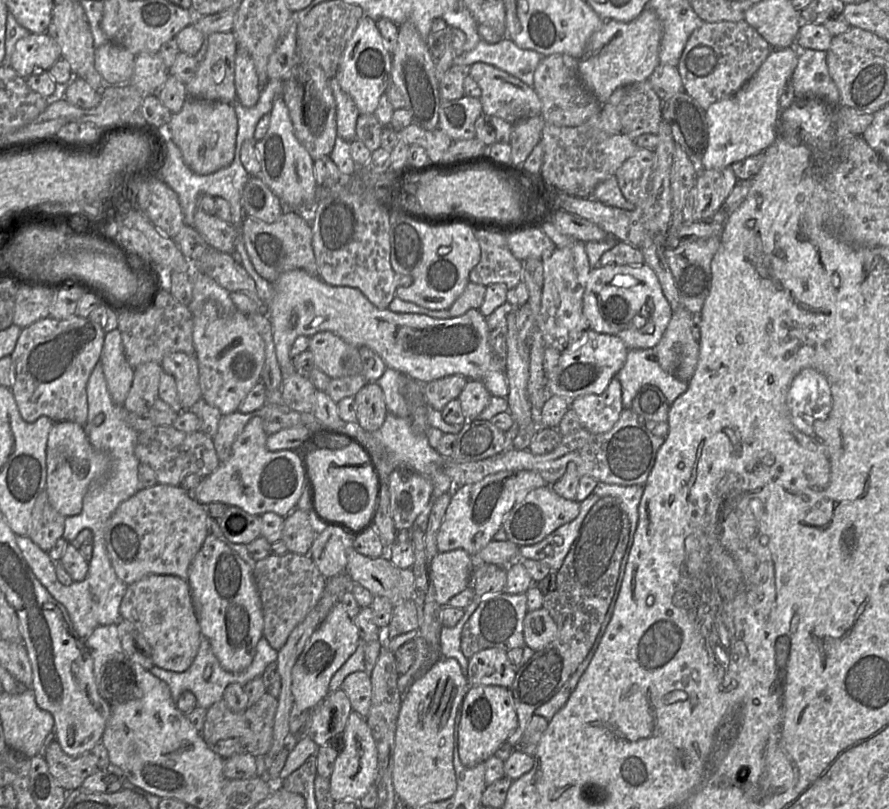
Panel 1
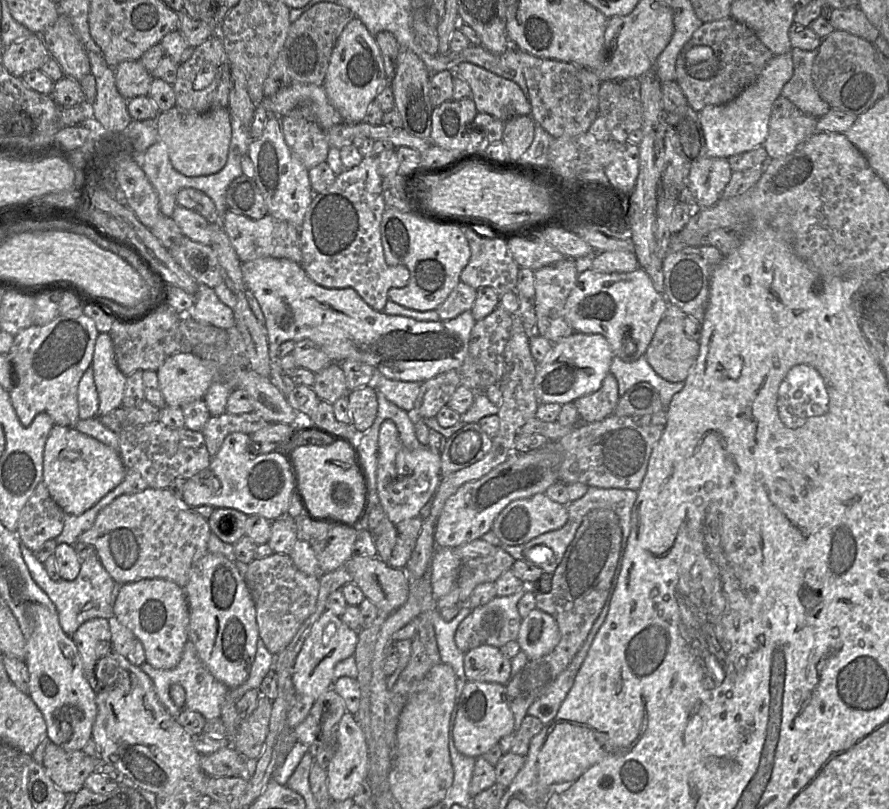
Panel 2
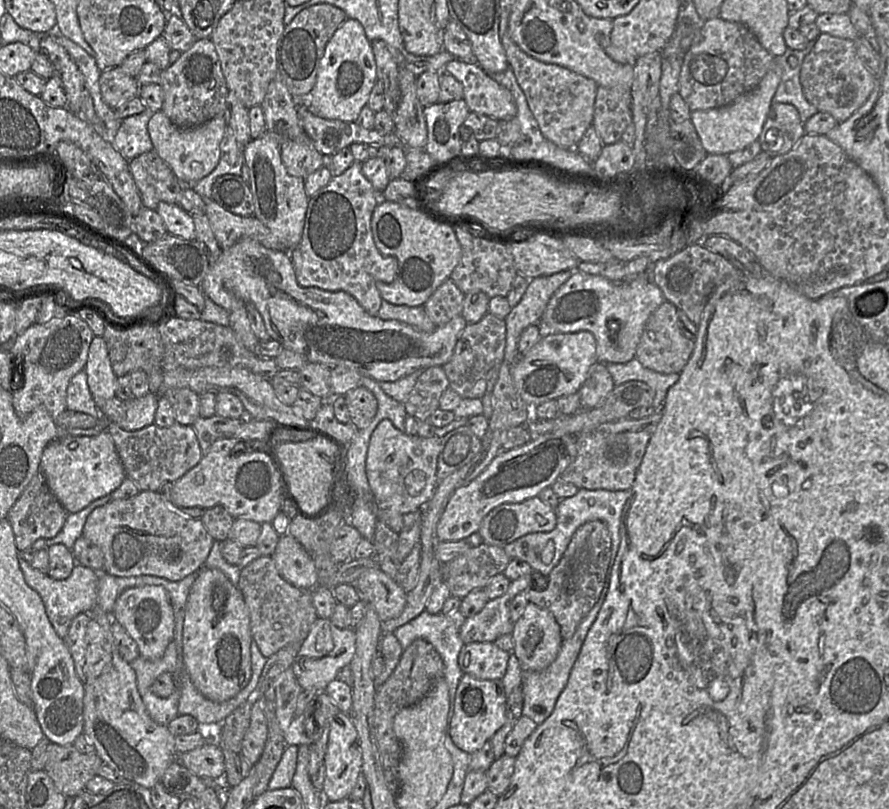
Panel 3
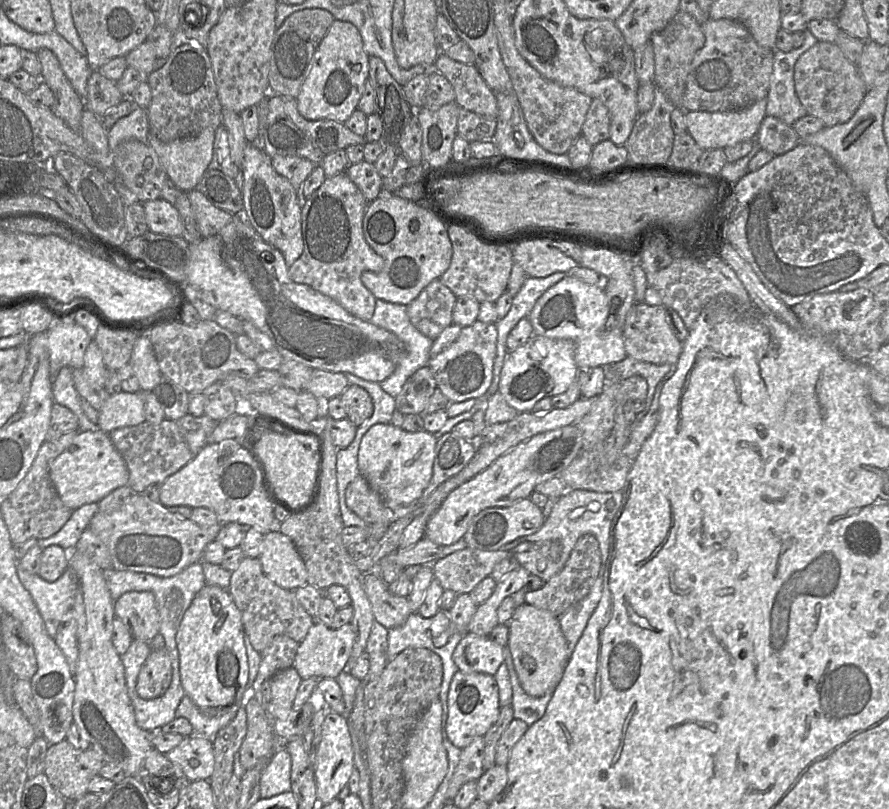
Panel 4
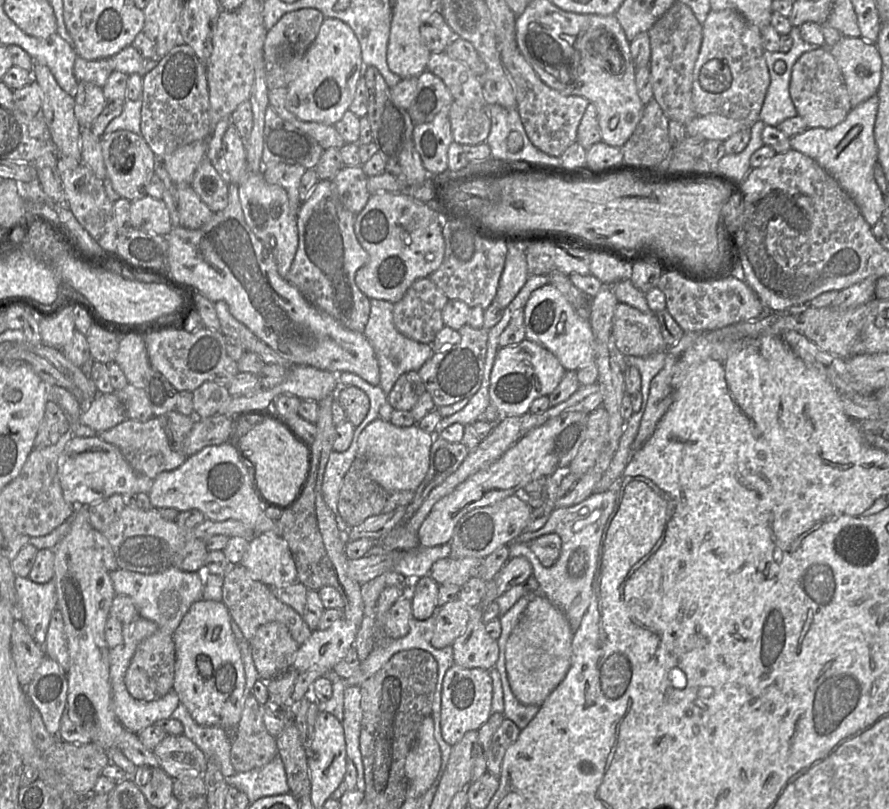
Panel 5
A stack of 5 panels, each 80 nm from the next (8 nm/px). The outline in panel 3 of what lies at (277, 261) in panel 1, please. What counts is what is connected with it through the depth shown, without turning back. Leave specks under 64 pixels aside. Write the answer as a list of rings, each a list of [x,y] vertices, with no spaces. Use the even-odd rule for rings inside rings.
[[[203,198],[205,215],[208,218],[214,236],[222,249],[227,249],[243,238],[257,240],[264,247],[286,251],[281,241],[255,217],[233,214],[219,206],[212,199]]]

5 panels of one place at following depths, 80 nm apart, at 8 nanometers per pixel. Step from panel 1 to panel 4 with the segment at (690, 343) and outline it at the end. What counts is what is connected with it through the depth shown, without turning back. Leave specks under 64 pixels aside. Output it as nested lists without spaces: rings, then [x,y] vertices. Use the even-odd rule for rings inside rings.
[[[635,303],[625,317],[622,335],[627,356],[656,365],[676,365],[683,348],[672,330],[669,309],[665,305]]]

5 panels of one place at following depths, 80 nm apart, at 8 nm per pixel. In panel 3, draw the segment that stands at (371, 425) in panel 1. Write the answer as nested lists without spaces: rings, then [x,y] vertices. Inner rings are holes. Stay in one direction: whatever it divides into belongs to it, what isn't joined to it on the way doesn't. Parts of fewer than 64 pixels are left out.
[[[358,386],[344,394],[350,423],[356,430],[367,427],[377,412],[377,400],[373,393]]]

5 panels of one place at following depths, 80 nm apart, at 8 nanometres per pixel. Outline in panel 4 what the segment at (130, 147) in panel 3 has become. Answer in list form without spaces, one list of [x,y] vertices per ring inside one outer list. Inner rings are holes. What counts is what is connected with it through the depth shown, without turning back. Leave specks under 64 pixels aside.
[[[137,106],[129,115],[120,118],[108,130],[107,138],[111,151],[130,138],[149,143],[149,125],[146,109]]]

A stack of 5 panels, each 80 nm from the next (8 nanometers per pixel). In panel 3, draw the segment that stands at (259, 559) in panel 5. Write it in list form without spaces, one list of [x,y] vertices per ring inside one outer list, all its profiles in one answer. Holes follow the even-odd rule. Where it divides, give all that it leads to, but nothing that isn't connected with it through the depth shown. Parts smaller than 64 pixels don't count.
[[[280,535],[275,551],[270,556],[280,575],[292,585],[305,589],[318,586],[314,562],[293,536]]]

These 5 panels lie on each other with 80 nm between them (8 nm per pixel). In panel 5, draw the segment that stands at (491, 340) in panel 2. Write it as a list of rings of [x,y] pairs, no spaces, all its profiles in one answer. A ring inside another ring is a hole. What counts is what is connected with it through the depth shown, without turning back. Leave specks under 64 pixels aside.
[[[464,325],[459,329],[460,341],[451,348],[434,352],[417,371],[436,407],[447,406],[470,398],[481,387],[487,353],[488,331],[484,327]]]

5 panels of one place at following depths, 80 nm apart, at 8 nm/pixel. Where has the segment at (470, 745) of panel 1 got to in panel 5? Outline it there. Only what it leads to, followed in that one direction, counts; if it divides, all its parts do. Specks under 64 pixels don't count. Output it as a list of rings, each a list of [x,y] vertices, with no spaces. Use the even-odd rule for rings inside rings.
[[[453,664],[446,672],[441,696],[440,727],[442,738],[450,746],[457,744],[470,730],[478,730],[492,714],[492,680],[482,668],[463,668]]]

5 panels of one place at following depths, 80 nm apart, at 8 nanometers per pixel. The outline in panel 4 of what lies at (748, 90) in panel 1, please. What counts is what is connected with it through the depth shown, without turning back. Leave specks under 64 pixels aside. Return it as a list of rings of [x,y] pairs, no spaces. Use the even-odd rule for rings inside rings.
[[[762,98],[752,105],[730,111],[686,111],[685,119],[688,133],[695,142],[703,149],[725,149],[741,141],[753,139],[766,116],[767,98]]]

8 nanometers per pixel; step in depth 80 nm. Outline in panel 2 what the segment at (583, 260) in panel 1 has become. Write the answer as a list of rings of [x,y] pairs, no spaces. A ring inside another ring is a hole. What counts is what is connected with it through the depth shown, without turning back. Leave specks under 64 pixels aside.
[[[568,257],[535,271],[534,308],[537,316],[538,333],[551,343],[556,343],[575,333],[565,317],[565,303],[576,285],[578,275],[575,259]]]

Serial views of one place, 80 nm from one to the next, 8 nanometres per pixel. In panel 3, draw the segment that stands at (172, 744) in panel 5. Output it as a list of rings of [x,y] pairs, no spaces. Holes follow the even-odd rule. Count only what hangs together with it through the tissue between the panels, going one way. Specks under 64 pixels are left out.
[[[206,742],[199,748],[178,754],[177,761],[198,777],[224,778],[224,757],[221,749],[214,743]]]

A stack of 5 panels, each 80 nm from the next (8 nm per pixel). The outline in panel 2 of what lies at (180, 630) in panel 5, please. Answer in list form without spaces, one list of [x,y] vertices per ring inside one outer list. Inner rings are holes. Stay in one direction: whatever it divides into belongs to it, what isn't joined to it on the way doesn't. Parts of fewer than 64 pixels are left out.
[[[207,552],[192,565],[184,590],[189,610],[188,641],[193,643],[200,660],[216,680],[229,689],[237,688],[249,676],[259,633],[255,605],[236,562],[222,554]]]

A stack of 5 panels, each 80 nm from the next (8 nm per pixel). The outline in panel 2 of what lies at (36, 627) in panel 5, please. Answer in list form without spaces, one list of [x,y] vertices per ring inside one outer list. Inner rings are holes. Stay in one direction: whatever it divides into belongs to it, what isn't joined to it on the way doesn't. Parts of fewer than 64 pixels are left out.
[[[23,544],[20,545],[23,560],[34,582],[47,594],[54,604],[60,626],[64,633],[71,636],[85,621],[94,618],[109,619],[113,617],[113,605],[119,592],[117,583],[103,567],[97,555],[92,555],[82,562],[78,576],[71,581],[55,581],[47,574],[43,563],[34,555],[34,552]]]

